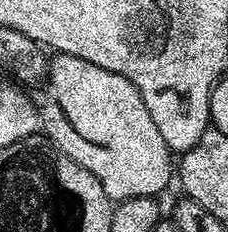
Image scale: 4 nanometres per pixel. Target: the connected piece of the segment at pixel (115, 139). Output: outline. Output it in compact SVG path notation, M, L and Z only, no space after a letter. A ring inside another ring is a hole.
M55 54L49 62L50 82L47 103L41 106L45 115L41 126L44 131L47 129L46 137L55 143L58 150L65 152L65 156L81 164L81 168L93 172L93 176L101 180L101 188L105 188L112 203L118 204L130 198L155 198L173 182L173 151L165 144L161 132L157 132L157 124L153 124L149 108L145 108L145 100L141 100L141 92L137 92L128 78L97 68L97 64L81 60L81 56Z

